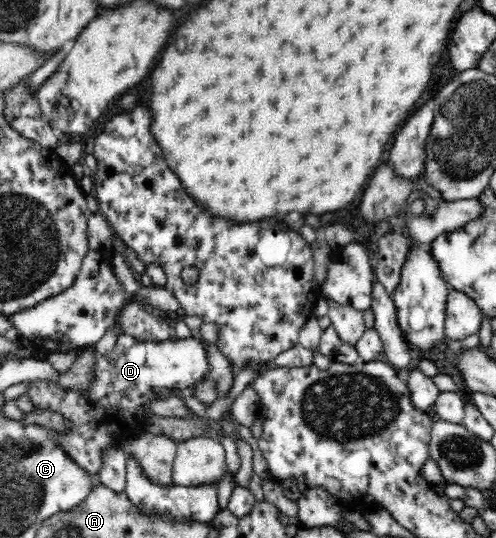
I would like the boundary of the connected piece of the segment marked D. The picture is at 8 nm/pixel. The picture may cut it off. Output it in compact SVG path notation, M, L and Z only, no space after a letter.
M121 333L112 351L97 354L92 365L94 378L86 388L66 390L53 380L36 380L26 383L24 392L32 403L32 412L50 410L69 421L62 432L44 425L40 427L44 427L66 455L91 477L102 470L105 452L138 432L144 420L152 416L150 405L164 399L158 394L159 390L165 388L172 392L187 388L200 378L206 378L208 373L204 345L192 337L152 343Z

